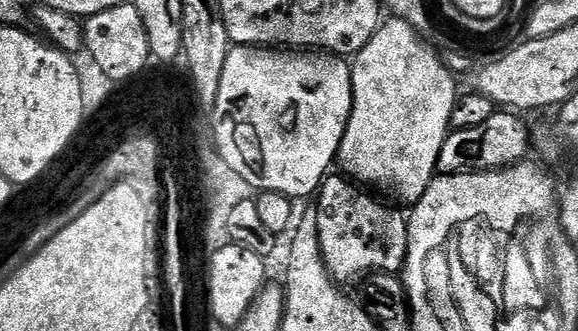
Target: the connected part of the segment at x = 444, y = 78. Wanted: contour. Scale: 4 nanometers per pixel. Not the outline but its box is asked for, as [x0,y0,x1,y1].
[336,16,460,208]

